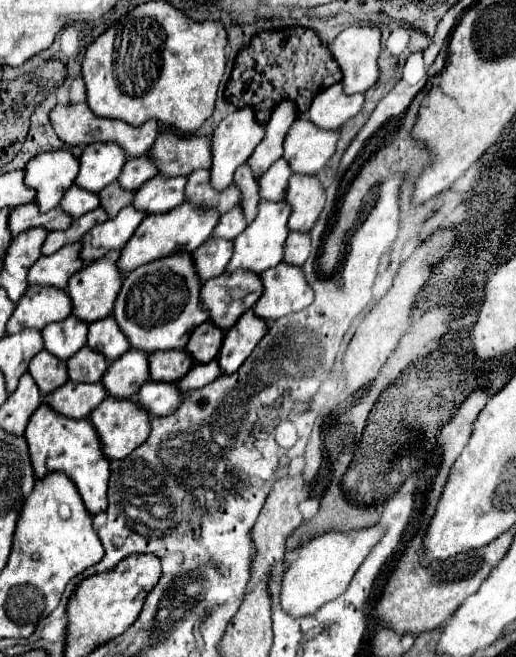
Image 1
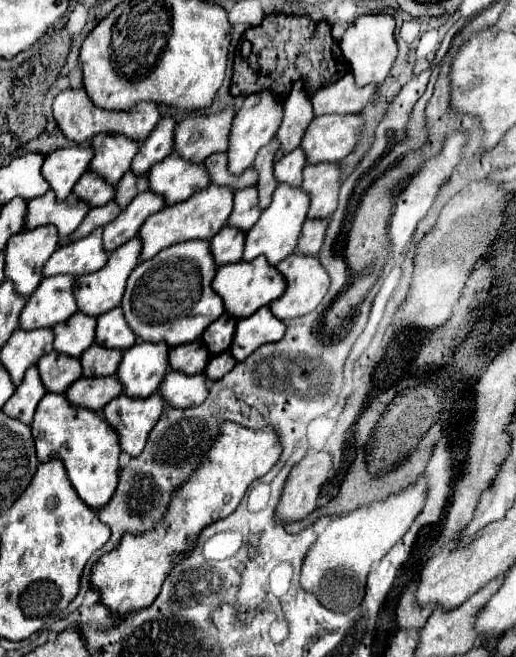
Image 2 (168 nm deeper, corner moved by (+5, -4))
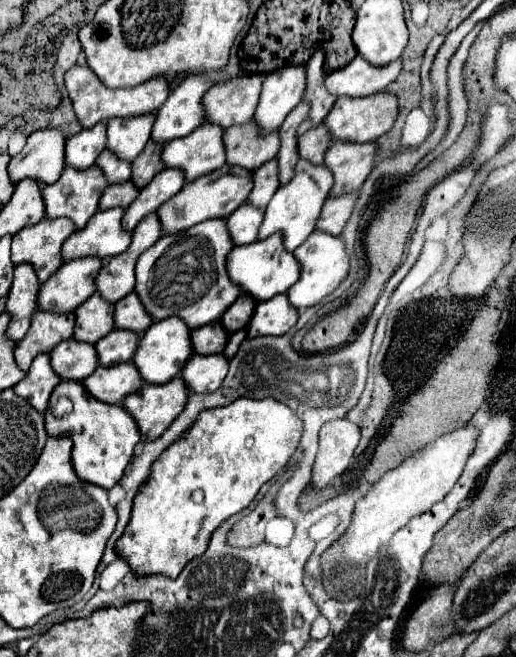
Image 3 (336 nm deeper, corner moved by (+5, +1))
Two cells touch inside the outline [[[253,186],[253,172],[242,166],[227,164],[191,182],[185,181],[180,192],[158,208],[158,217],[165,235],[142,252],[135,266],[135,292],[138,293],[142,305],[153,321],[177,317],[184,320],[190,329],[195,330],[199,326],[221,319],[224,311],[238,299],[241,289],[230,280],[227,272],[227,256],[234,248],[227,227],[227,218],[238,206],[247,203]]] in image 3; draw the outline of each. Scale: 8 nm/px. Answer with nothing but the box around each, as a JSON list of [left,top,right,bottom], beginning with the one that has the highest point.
[[157,164,253,235],[135,218,241,330]]

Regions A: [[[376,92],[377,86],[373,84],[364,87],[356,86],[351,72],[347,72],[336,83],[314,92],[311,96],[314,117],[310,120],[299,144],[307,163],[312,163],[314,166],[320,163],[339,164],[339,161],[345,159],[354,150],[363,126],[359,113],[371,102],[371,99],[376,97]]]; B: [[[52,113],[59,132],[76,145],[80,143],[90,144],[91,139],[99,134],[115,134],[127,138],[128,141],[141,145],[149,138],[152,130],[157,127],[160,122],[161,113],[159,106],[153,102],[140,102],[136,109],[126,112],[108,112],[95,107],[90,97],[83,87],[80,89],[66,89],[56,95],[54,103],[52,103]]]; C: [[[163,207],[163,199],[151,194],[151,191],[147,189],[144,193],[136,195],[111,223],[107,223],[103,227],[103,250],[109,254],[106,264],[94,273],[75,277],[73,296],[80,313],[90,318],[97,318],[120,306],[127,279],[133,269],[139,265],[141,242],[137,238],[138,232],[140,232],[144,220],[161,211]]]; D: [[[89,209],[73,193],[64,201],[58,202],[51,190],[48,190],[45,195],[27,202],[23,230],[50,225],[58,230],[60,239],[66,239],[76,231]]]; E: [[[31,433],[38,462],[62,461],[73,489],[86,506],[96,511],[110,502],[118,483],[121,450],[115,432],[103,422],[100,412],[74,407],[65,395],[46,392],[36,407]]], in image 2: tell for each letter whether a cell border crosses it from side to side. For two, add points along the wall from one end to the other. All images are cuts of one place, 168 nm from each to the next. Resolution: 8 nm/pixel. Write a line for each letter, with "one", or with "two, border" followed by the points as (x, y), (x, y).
A: two, border (358, 114), (324, 114), (314, 117)
B: one
C: two, border (136, 237), (134, 236), (108, 253)
D: one
E: one

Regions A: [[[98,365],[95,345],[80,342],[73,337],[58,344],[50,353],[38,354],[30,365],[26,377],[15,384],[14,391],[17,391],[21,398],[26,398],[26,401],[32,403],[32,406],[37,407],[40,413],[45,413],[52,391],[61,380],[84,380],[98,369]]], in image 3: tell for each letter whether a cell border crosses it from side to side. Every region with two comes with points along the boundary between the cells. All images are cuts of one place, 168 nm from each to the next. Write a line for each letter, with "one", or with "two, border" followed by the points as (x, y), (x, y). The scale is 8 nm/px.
A: two, border (49, 353), (50, 365), (61, 379)

